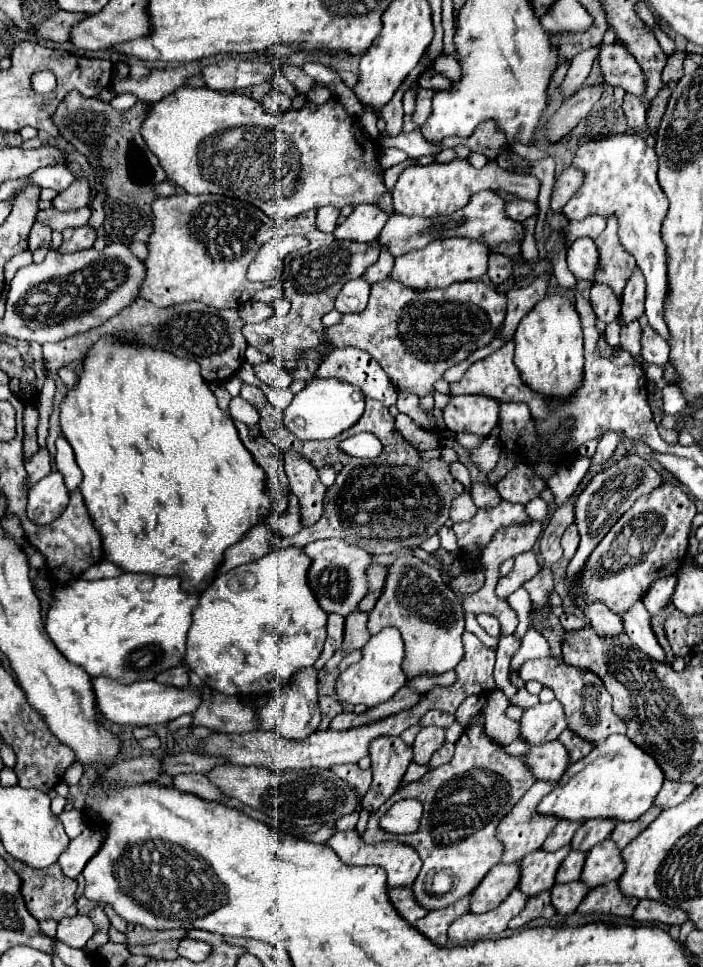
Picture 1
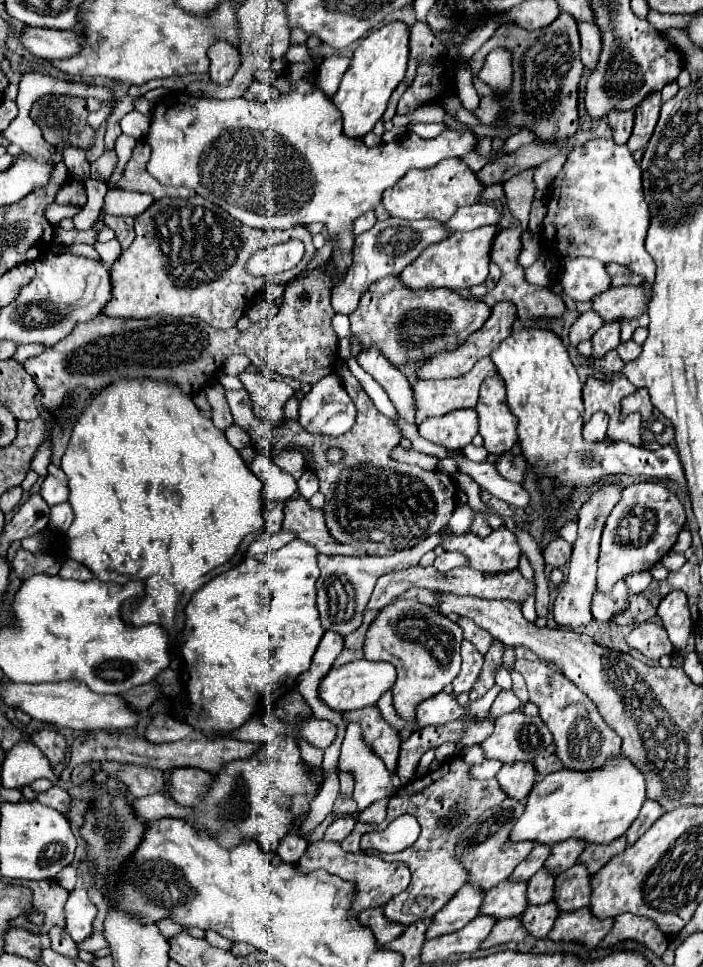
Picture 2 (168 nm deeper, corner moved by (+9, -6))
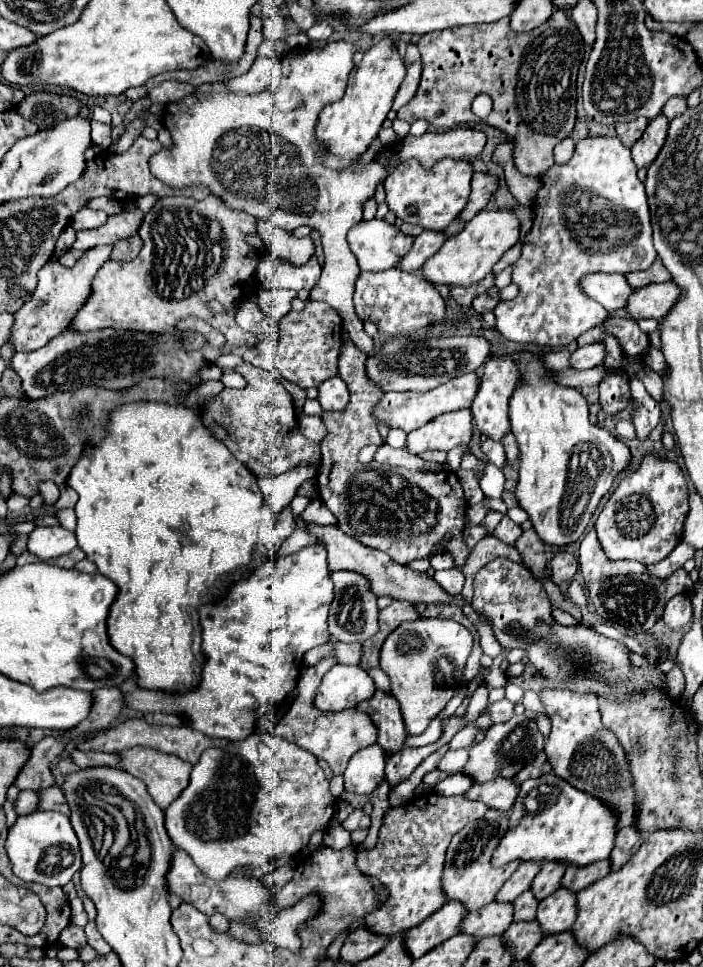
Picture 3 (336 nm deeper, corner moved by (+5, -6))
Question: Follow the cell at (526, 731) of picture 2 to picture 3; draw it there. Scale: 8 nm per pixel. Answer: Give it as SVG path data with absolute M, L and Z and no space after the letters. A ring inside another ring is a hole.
M512 717L510 721L506 723L496 723L492 725L484 739L474 743L470 747L470 757L468 757L468 763L460 769L460 773L468 775L474 785L476 783L484 783L484 781L490 781L494 777L514 777L522 767L526 767L526 763L530 763L540 751L544 749L544 737L542 733L538 731L536 723L526 719L526 717Z

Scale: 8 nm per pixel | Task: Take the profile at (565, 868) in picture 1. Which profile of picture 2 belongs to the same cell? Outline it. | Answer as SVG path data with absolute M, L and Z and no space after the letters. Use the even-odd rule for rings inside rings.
M538 871L534 877L528 879L528 903L542 905L552 901L554 897L554 881L556 877L550 871Z

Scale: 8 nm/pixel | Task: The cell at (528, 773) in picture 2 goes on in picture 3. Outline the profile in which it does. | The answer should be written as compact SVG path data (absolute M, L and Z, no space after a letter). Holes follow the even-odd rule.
M492 779L480 785L472 785L464 793L466 799L482 801L490 809L496 809L502 813L514 805L516 795L518 795L518 785L512 779Z

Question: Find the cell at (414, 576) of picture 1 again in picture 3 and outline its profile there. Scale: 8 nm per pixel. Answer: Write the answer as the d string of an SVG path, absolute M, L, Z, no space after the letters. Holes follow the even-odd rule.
M416 619L414 623L404 623L404 627L398 627L394 635L386 639L386 645L382 645L380 667L390 679L390 693L400 703L408 735L424 733L428 723L446 707L462 681L470 649L470 631L448 619ZM440 661L446 661L448 667L440 669Z

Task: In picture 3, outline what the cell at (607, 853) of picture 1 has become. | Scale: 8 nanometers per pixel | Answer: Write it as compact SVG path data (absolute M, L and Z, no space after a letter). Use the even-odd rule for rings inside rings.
M558 889L540 901L536 919L542 927L542 935L558 935L568 931L576 919L576 895L566 889Z

